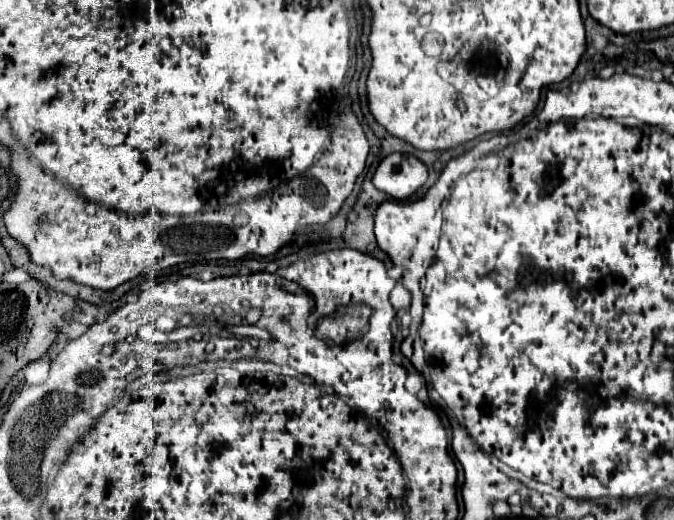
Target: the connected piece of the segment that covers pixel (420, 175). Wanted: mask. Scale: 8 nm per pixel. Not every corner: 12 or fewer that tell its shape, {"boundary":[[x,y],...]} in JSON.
{"boundary":[[389,154],[373,186],[409,198],[427,180],[427,166],[413,154]]}

